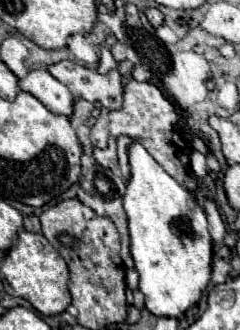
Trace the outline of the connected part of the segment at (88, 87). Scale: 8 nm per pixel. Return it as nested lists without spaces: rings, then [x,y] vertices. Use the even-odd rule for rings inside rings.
[[[70,60],[52,64],[48,72],[58,78],[70,92],[78,98],[86,98],[88,102],[100,102],[108,110],[116,110],[122,106],[122,76],[118,70],[110,70],[108,74],[98,74],[92,68],[80,66]]]

